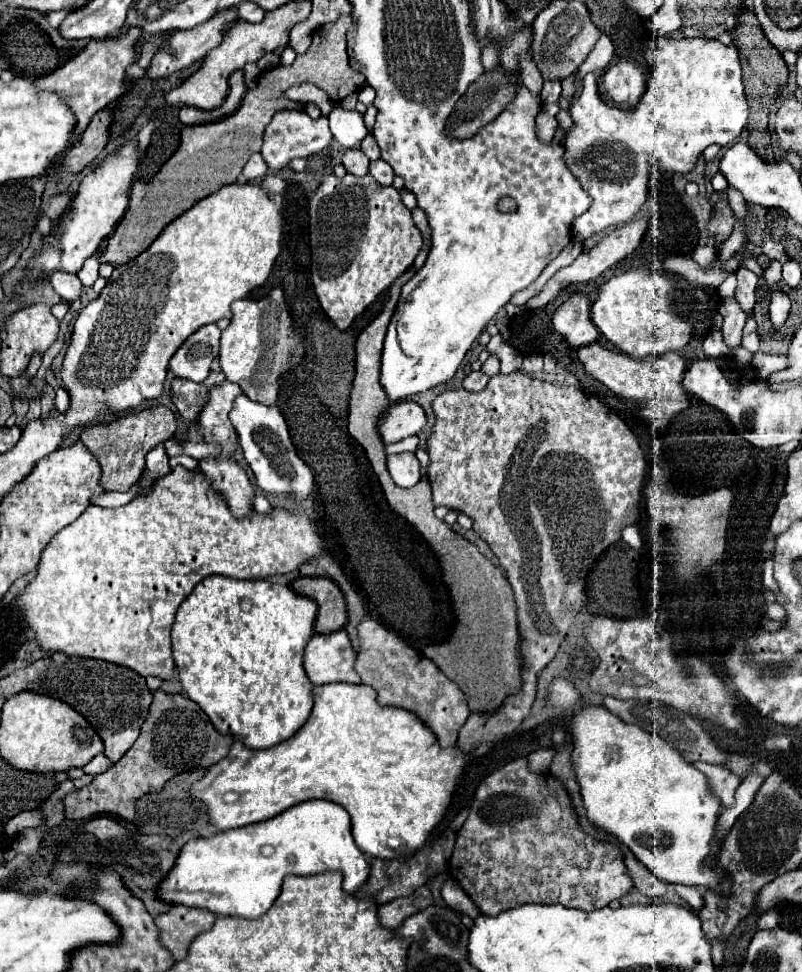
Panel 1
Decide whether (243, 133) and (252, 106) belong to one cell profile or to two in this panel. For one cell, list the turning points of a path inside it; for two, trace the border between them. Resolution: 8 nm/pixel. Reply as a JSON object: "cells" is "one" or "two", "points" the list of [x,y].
{"cells":"one","points":[[255,120]]}

